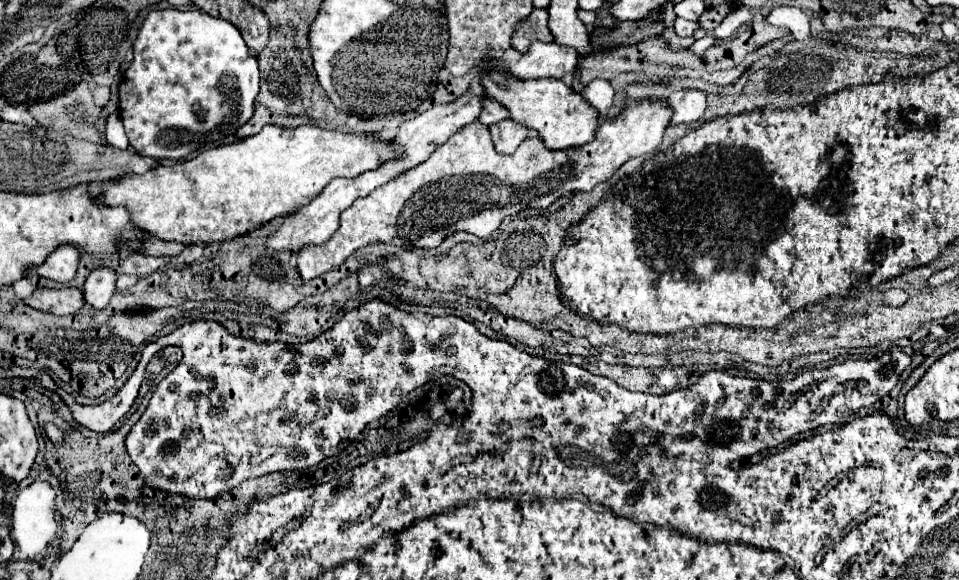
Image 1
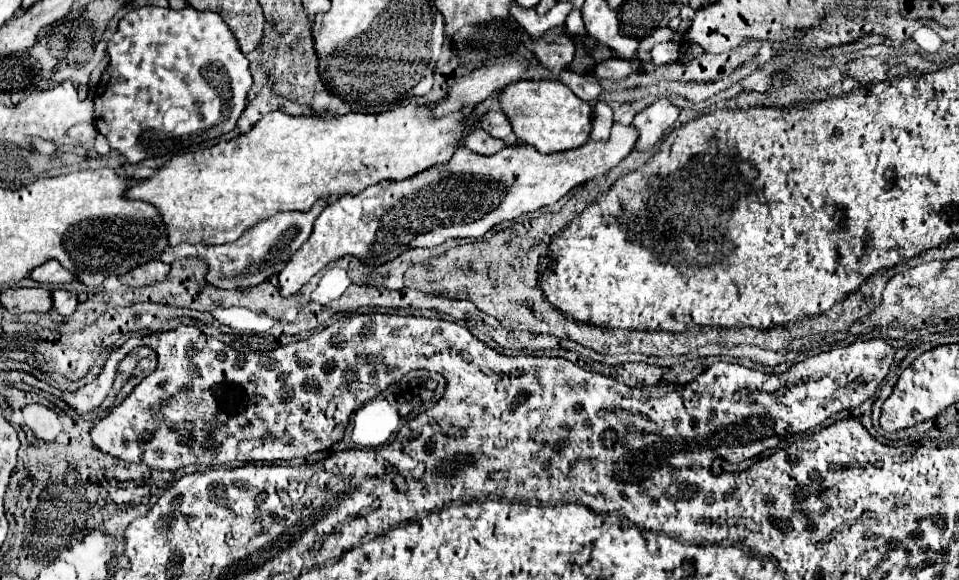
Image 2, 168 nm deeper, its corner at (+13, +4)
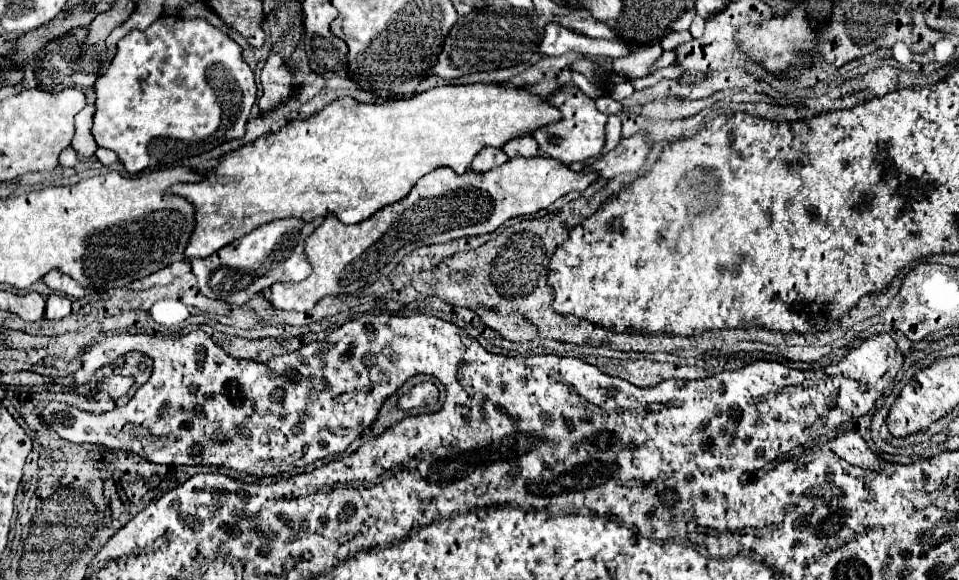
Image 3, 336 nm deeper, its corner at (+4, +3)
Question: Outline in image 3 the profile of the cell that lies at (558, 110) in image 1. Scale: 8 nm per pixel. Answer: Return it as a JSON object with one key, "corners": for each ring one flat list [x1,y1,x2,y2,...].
{"corners":[[564,87,560,89,558,93,550,95,548,97,550,105,558,107,564,115,562,121,558,123,552,123,552,125,546,125,542,129,536,129,532,133,532,137,536,139,538,147,540,147,540,155,546,155,546,157,552,157,564,165,570,165,574,161,578,163,584,163,592,157,598,157,604,149,604,143,606,143,606,121,608,121,608,115,600,113,596,109,596,103,594,99,590,99,588,95,584,95,578,87]]}

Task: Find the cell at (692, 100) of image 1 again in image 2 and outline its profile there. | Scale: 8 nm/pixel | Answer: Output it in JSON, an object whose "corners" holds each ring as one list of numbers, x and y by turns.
{"corners":[[657,98,651,106,647,106,633,118,633,126,639,130,639,140,635,148,647,150,657,144,661,140,661,134,667,132,667,128,677,120,677,116,679,108,669,98]]}

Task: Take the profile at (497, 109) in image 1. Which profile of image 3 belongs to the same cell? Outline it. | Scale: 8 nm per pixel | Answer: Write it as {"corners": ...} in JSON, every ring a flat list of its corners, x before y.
{"corners":[[524,135,524,137,516,137,516,139,508,141,502,147,502,151,510,159,514,159,514,157,536,157,538,155,538,145,530,135]]}

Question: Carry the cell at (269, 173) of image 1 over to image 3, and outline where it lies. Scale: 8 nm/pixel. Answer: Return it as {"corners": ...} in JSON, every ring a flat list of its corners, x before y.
{"corners":[[502,83,434,87,410,99,384,103,360,103,352,97,340,97,304,121,290,121,278,133,262,135,252,145,226,153,222,163,210,171,204,181,170,187,170,193,192,201,196,207,196,227,184,255,186,259,204,259,248,231,286,217,314,221,318,217,336,215,342,223,366,221,384,205,404,199,416,181,430,171,450,167,458,175,466,173,480,149,488,145,500,149,510,139,530,135,538,127,560,119,562,113,548,105,546,97]]}

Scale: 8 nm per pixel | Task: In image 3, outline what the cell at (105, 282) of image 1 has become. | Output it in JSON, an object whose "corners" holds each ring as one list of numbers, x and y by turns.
{"corners":[[50,295,46,297,46,309,44,309,44,319,62,319,72,313,72,303,66,297,60,295]]}

